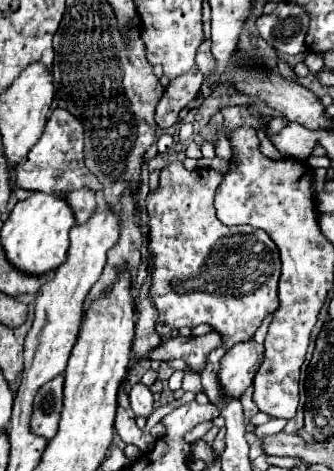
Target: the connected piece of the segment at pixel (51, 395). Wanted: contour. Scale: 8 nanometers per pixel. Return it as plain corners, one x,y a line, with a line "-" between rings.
62,375
44,383
44,387
40,387
40,391
36,393
36,399
32,405
32,423
30,423
32,433
48,441
58,431
58,421
62,411
62,385
64,385

